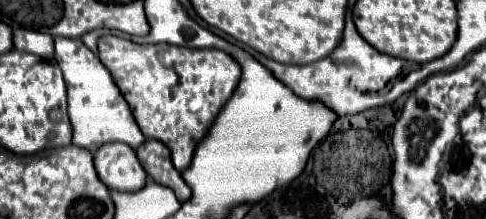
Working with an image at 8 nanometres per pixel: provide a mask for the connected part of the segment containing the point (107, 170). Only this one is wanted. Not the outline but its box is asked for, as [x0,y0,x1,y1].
[95,143,147,191]

